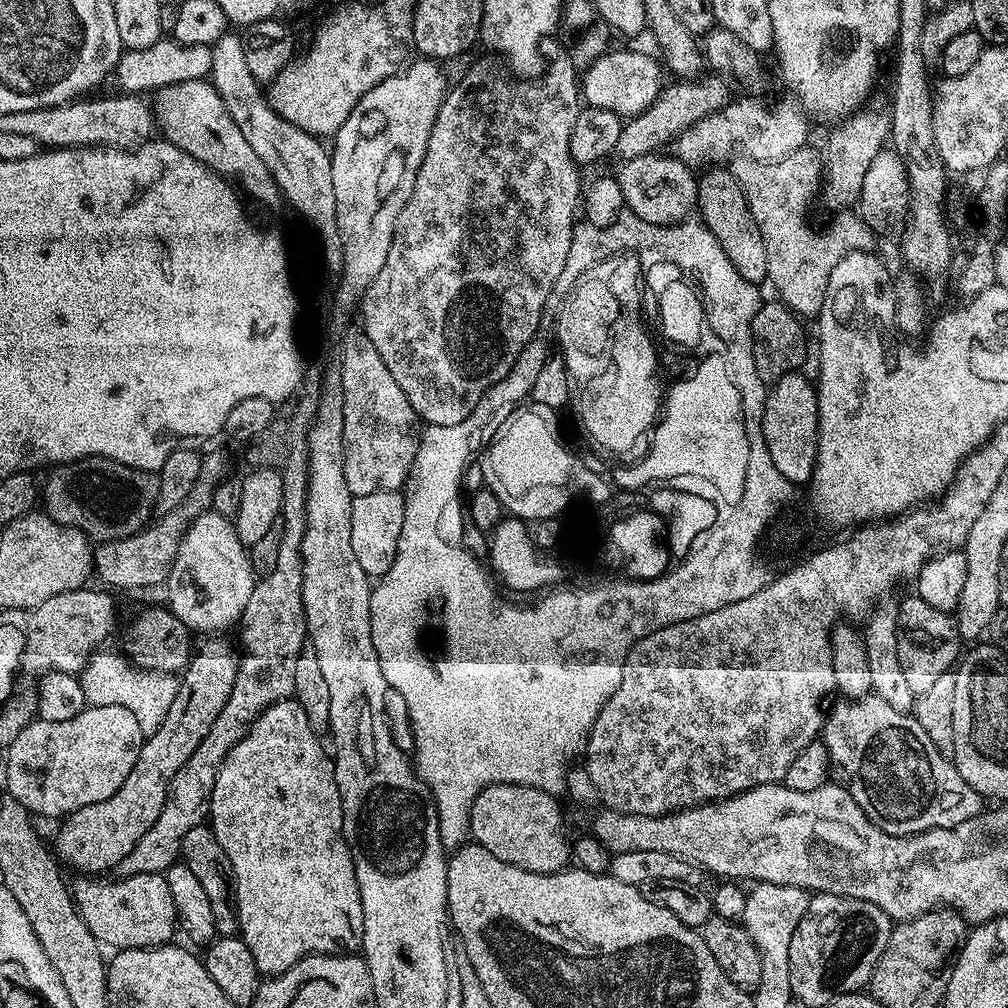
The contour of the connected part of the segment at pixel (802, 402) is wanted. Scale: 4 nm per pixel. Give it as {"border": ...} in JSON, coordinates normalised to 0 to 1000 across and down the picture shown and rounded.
{"border":[[[797,368],[781,369],[765,378],[760,407],[756,407],[757,443],[762,446],[760,454],[783,481],[801,481],[810,461],[810,428],[812,427],[812,399],[810,382],[798,374]]]}

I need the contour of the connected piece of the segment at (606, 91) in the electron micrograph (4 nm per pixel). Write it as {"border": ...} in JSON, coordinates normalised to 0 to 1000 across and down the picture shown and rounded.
{"border":[[[603,50],[577,71],[578,102],[588,107],[600,107],[616,117],[633,115],[655,96],[655,71],[656,64],[641,54]]]}

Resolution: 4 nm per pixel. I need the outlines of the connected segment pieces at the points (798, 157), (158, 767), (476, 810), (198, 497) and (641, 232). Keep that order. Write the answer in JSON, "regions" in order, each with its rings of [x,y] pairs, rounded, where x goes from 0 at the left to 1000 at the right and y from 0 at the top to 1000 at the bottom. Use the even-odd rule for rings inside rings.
{"regions":[[[[802,150],[784,153],[770,163],[730,157],[725,160],[724,170],[732,185],[736,185],[744,212],[756,232],[756,240],[760,244],[762,278],[774,293],[771,294],[773,301],[795,315],[810,315],[819,297],[823,268],[827,268],[827,264],[831,264],[841,250],[862,249],[867,242],[867,231],[858,218],[847,216],[841,208],[832,211],[833,218],[826,220],[822,230],[806,230],[798,217],[802,214],[806,197],[809,194],[811,197],[809,187],[813,188],[815,183],[815,159],[811,152],[809,155]]],[[[222,633],[203,634],[206,636],[199,643],[197,640],[191,646],[186,663],[182,664],[178,672],[173,696],[169,696],[169,704],[165,704],[165,712],[161,712],[157,724],[150,726],[144,733],[141,744],[137,748],[137,756],[133,756],[133,764],[129,764],[129,772],[125,772],[125,776],[121,776],[121,780],[117,780],[117,784],[113,784],[113,788],[109,788],[105,796],[93,796],[93,800],[81,800],[81,804],[63,811],[61,817],[63,818],[56,829],[54,845],[64,858],[67,856],[69,860],[76,861],[76,866],[103,867],[99,865],[105,864],[106,861],[114,862],[121,851],[129,847],[133,839],[137,839],[141,827],[145,827],[145,823],[149,823],[149,819],[157,815],[157,808],[163,803],[167,781],[173,768],[177,768],[177,764],[185,760],[185,752],[188,752],[188,748],[196,744],[196,736],[204,732],[208,720],[212,720],[212,712],[220,708],[220,700],[224,700],[224,692],[228,692],[228,685],[232,685],[239,648],[233,638],[230,640],[228,636],[218,634]]],[[[488,778],[468,794],[466,829],[490,851],[506,855],[523,865],[554,865],[565,857],[565,829],[560,822],[557,795],[545,786],[517,778]]],[[[206,444],[198,448],[198,469],[192,478],[192,482],[188,490],[179,500],[175,501],[173,506],[167,506],[162,509],[163,513],[152,515],[150,519],[127,532],[124,536],[109,536],[100,539],[93,548],[93,567],[99,575],[108,584],[111,583],[151,583],[154,579],[162,580],[167,574],[167,566],[171,563],[173,554],[177,550],[177,542],[183,533],[183,527],[186,526],[194,513],[207,507],[210,502],[210,491],[215,480],[227,469],[226,466],[226,448],[222,444]]],[[[620,208],[613,212],[609,220],[596,226],[586,220],[572,221],[565,236],[565,252],[562,252],[562,262],[554,272],[555,283],[560,286],[566,285],[584,269],[582,266],[587,266],[598,258],[606,259],[622,248],[635,248],[631,246],[652,250],[657,257],[672,262],[677,269],[684,270],[688,274],[686,277],[691,283],[697,278],[702,278],[702,282],[710,282],[710,294],[706,294],[706,306],[710,306],[710,310],[700,312],[707,330],[738,329],[738,325],[722,325],[722,321],[726,321],[726,317],[730,317],[730,321],[734,321],[734,317],[746,317],[754,306],[755,287],[749,282],[740,280],[740,276],[736,276],[736,272],[728,268],[728,263],[720,256],[720,252],[716,252],[712,236],[704,232],[702,225],[693,216],[684,216],[678,218],[676,222],[646,222],[637,220],[633,212]],[[714,321],[718,321],[718,325],[714,325]]]]}

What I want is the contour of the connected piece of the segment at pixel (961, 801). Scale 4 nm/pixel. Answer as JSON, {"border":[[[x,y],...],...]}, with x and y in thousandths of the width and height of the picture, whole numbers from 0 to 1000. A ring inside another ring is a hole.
{"border":[[[867,688],[859,689],[853,693],[833,692],[831,694],[826,702],[822,701],[820,703],[815,723],[815,737],[821,745],[821,756],[828,765],[830,762],[835,769],[841,770],[839,781],[842,788],[847,792],[847,796],[851,796],[851,800],[855,800],[855,804],[872,821],[888,829],[906,829],[908,825],[918,825],[919,823],[927,823],[928,821],[945,821],[977,805],[977,791],[971,790],[958,777],[954,772],[954,768],[950,768],[947,757],[941,751],[931,748],[931,740],[927,740],[927,736],[923,736],[922,730],[919,729],[919,724],[915,724],[915,720],[911,720],[908,710],[900,706],[887,704],[887,700],[883,700],[883,696],[879,696],[879,692],[871,692]]]}

